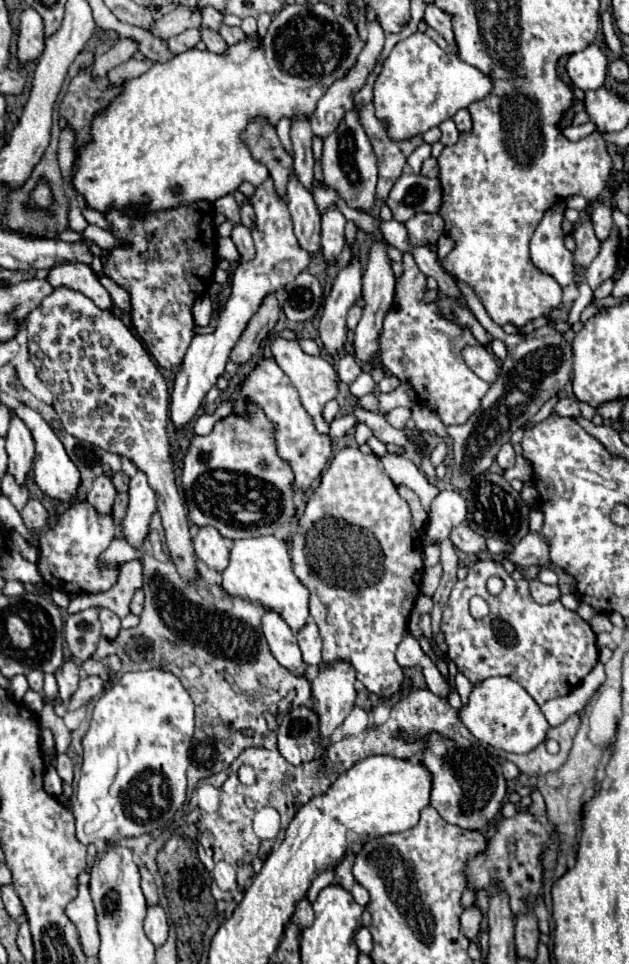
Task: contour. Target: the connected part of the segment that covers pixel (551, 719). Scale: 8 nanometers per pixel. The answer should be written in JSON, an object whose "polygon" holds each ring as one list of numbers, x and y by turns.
{"polygon":[[598,662,592,672,586,676,586,680,580,682,578,688,574,688,568,696,562,696,562,698,554,698,554,700,548,700,540,710,542,714,546,716,548,724,550,726,558,726,562,724,568,716,580,712,584,708,584,704,588,702,588,698,600,688,600,684,604,682,606,674,604,674,604,664]]}

